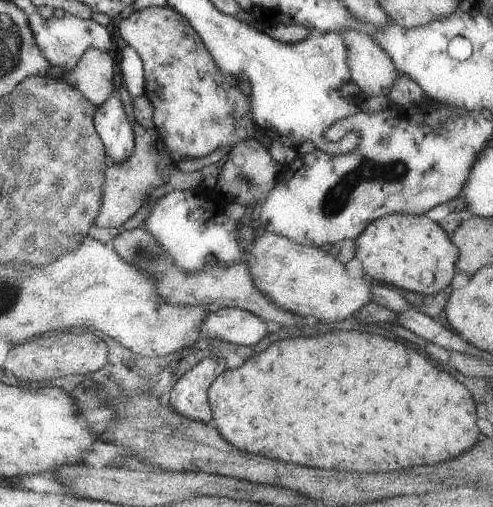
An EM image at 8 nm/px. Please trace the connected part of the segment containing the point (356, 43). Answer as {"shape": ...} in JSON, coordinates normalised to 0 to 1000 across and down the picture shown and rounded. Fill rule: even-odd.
{"shape":[[[686,61],[700,87],[700,112],[712,156],[728,170],[736,189],[783,187],[795,162],[803,154],[805,134],[795,116],[775,99],[775,93],[751,73],[726,61]]]}

